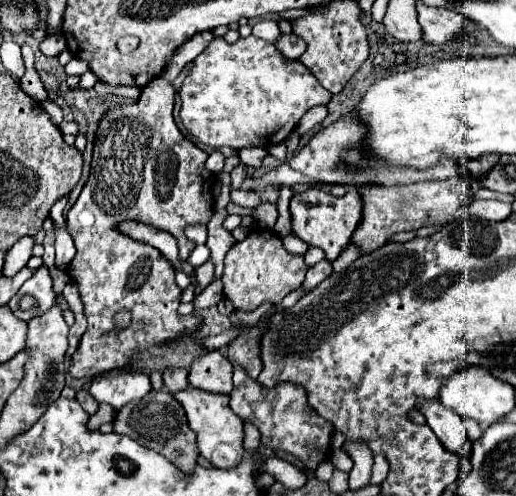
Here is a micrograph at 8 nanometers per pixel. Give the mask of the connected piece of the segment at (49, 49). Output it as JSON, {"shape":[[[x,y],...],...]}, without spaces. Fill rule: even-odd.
{"shape":[[[63,34],[47,36],[40,44],[39,48],[46,56],[56,56],[67,48],[67,40],[65,42]]]}

